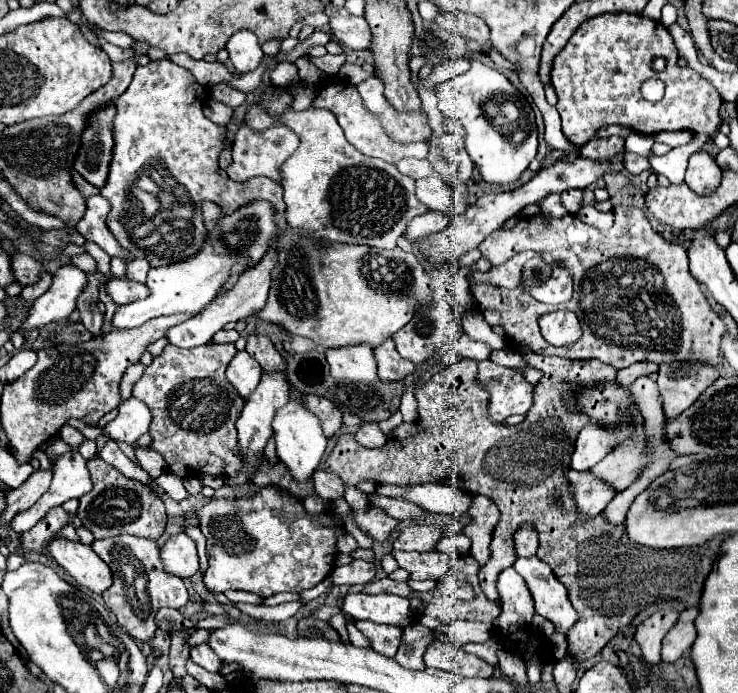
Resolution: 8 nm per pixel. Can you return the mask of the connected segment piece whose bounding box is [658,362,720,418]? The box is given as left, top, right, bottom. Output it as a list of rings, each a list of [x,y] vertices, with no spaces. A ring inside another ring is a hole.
[[[678,362],[660,364],[658,370],[658,388],[664,404],[664,414],[668,418],[680,416],[686,408],[690,408],[690,404],[694,404],[694,400],[698,400],[706,386],[720,378],[720,370],[714,368],[712,364],[692,366],[688,368],[688,376],[674,378],[672,372],[676,366]]]

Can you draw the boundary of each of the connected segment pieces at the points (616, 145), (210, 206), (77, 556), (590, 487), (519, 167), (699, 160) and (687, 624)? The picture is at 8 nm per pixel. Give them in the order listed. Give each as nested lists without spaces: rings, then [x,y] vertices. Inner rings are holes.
[[[608,136],[608,138],[594,138],[580,148],[584,158],[610,158],[624,150],[624,138]]]
[[[210,201],[202,202],[203,216],[206,222],[219,220],[224,214],[222,209]]]
[[[56,536],[46,544],[46,554],[72,578],[76,578],[80,586],[90,588],[96,594],[102,594],[112,584],[108,564],[100,560],[96,552],[86,544]]]
[[[568,470],[566,478],[574,484],[574,500],[576,500],[578,516],[582,516],[582,520],[590,520],[598,516],[606,508],[606,504],[616,496],[612,488],[604,486],[588,472]]]
[[[470,60],[472,68],[436,88],[450,88],[450,96],[460,110],[460,124],[466,130],[466,152],[474,162],[486,184],[508,186],[520,178],[528,164],[536,158],[538,130],[534,122],[534,112],[530,102],[508,82],[508,78],[482,64],[480,60]]]
[[[706,150],[694,152],[690,156],[688,168],[686,168],[686,184],[694,188],[694,192],[698,194],[714,192],[716,186],[720,184],[720,176],[722,176],[722,170]]]
[[[688,608],[680,614],[678,622],[666,632],[662,640],[662,660],[664,662],[676,662],[696,640],[694,630],[694,618],[698,614],[698,608]]]

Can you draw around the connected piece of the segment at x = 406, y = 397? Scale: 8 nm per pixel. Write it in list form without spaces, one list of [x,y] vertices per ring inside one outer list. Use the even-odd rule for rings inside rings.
[[[412,384],[410,388],[406,388],[406,392],[402,394],[402,404],[400,404],[400,412],[404,416],[406,422],[414,422],[418,418],[416,414],[416,398],[414,398],[414,390],[416,386]]]

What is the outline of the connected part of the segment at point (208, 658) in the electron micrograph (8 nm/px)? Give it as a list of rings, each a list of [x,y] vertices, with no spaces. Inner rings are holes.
[[[208,644],[194,646],[194,648],[190,650],[190,658],[192,658],[198,666],[202,666],[204,670],[214,672],[214,674],[220,674],[222,662],[218,660],[218,656],[214,656],[214,652],[208,648]]]

